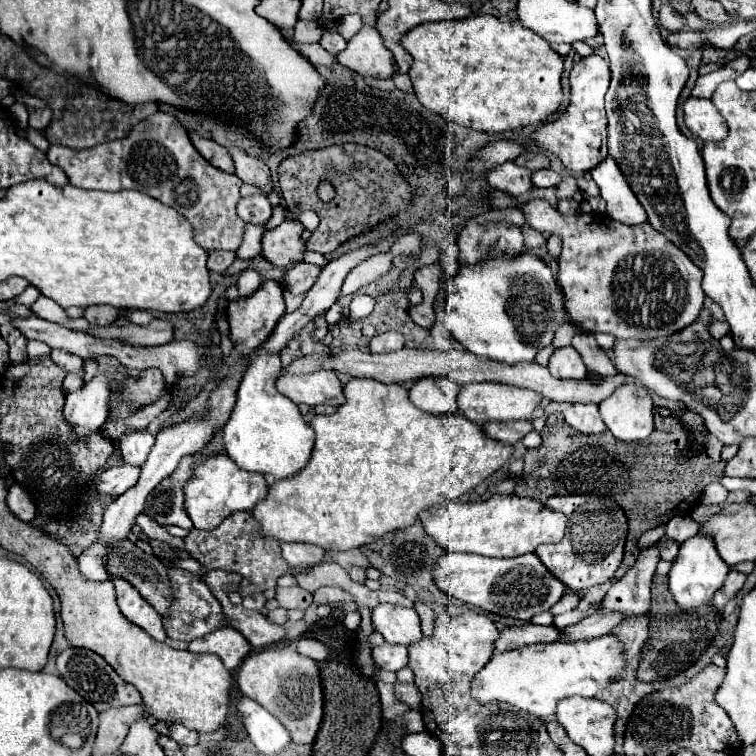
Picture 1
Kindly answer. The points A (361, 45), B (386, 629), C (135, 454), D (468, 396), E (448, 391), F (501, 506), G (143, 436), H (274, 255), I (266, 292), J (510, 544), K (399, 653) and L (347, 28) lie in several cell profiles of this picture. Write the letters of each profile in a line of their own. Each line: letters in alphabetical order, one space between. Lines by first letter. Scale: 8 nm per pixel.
A
B
C G
D
E
F J
H
I
K
L

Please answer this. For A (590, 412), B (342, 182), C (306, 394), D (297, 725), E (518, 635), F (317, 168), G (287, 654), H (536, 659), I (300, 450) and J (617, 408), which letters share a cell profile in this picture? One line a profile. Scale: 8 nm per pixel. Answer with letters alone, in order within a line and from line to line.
A
B F
C
D G
E
H
I
J

